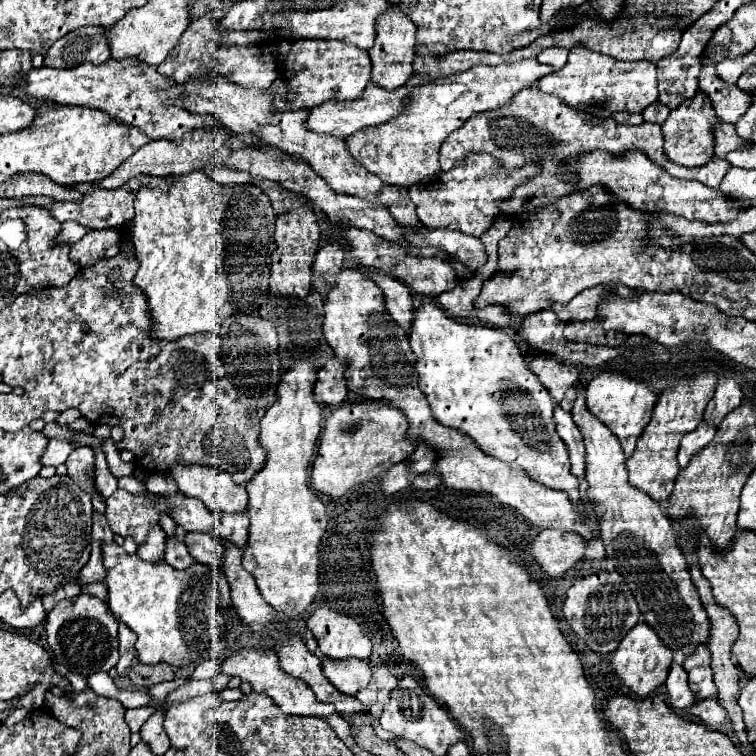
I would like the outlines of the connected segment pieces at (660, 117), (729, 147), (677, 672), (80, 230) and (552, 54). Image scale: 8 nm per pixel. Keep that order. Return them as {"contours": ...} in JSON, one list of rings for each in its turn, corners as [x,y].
{"contours":[[[[654,102],[652,106],[648,106],[642,116],[644,116],[644,122],[656,122],[656,124],[662,124],[666,118],[668,118],[668,108],[666,106],[660,106],[660,102]]],[[[718,122],[714,128],[714,154],[718,158],[726,158],[728,152],[738,150],[738,146],[750,146],[750,142],[744,142],[732,124]]],[[[676,662],[670,666],[670,674],[666,678],[666,690],[668,690],[668,702],[674,708],[686,710],[696,702],[696,698],[692,698],[692,690],[688,688],[686,670]]],[[[64,222],[60,234],[56,236],[56,244],[58,244],[58,246],[72,246],[72,244],[78,242],[84,234],[88,234],[88,228],[80,226],[78,222]]],[[[548,48],[548,50],[542,50],[542,52],[540,52],[538,60],[540,60],[542,64],[548,64],[548,66],[552,66],[554,70],[560,70],[560,68],[566,64],[566,56],[568,56],[568,52],[566,52],[566,50]]]]}

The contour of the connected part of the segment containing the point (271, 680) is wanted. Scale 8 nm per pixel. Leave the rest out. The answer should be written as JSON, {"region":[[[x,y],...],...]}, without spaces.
{"region":[[[252,648],[238,650],[221,665],[221,670],[230,676],[242,678],[242,682],[248,682],[254,688],[254,692],[258,692],[258,694],[264,692],[266,696],[270,696],[276,702],[276,706],[282,710],[282,714],[286,714],[286,716],[316,716],[316,718],[320,718],[320,702],[316,700],[310,686],[306,682],[296,680],[294,676],[286,674],[278,664],[278,656],[272,652],[262,652],[262,650],[252,650]]]}

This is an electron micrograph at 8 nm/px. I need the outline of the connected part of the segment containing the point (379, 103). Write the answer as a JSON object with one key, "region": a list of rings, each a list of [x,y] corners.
{"region":[[[412,76],[408,80],[406,86],[394,90],[394,92],[388,92],[388,90],[380,90],[374,82],[370,82],[362,94],[362,98],[358,98],[356,102],[324,102],[320,106],[314,106],[310,110],[310,116],[306,120],[306,128],[312,130],[312,132],[320,132],[320,134],[330,134],[330,136],[336,136],[336,138],[348,138],[350,134],[366,128],[366,126],[376,126],[376,124],[382,124],[382,122],[388,122],[390,118],[394,118],[396,114],[400,114],[402,110],[406,110],[406,94],[408,90],[412,90],[414,86],[422,84],[422,82],[428,82],[428,78],[424,76]]]}

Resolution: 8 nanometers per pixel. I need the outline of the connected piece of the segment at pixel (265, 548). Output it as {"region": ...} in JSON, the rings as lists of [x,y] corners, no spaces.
{"region":[[[298,360],[280,380],[278,384],[278,400],[272,408],[266,410],[266,416],[260,422],[260,444],[268,452],[268,462],[264,470],[260,470],[248,484],[248,516],[250,516],[250,538],[242,556],[242,566],[256,580],[256,586],[264,600],[276,610],[286,614],[288,618],[300,618],[304,610],[314,602],[318,592],[318,550],[320,540],[326,532],[328,516],[326,506],[316,496],[316,492],[308,484],[308,470],[314,456],[316,440],[322,430],[322,408],[314,402],[312,386],[316,382],[316,368],[310,360]]]}

